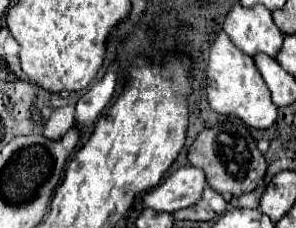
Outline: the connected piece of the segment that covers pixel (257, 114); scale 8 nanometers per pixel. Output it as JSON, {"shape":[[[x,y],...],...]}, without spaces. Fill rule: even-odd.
{"shape":[[[221,31],[217,41],[211,45],[207,79],[209,79],[207,97],[209,97],[209,105],[215,113],[227,115],[227,117],[237,117],[247,127],[253,127],[253,129],[269,129],[275,123],[277,107],[269,97],[263,77],[259,75],[253,59],[249,55],[243,55],[233,45],[233,41],[227,37],[225,31]]]}

